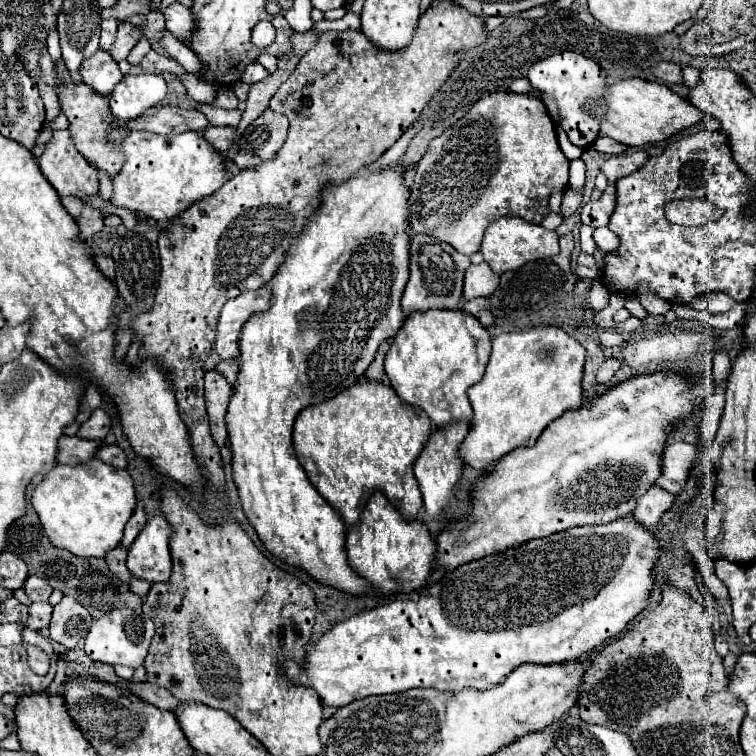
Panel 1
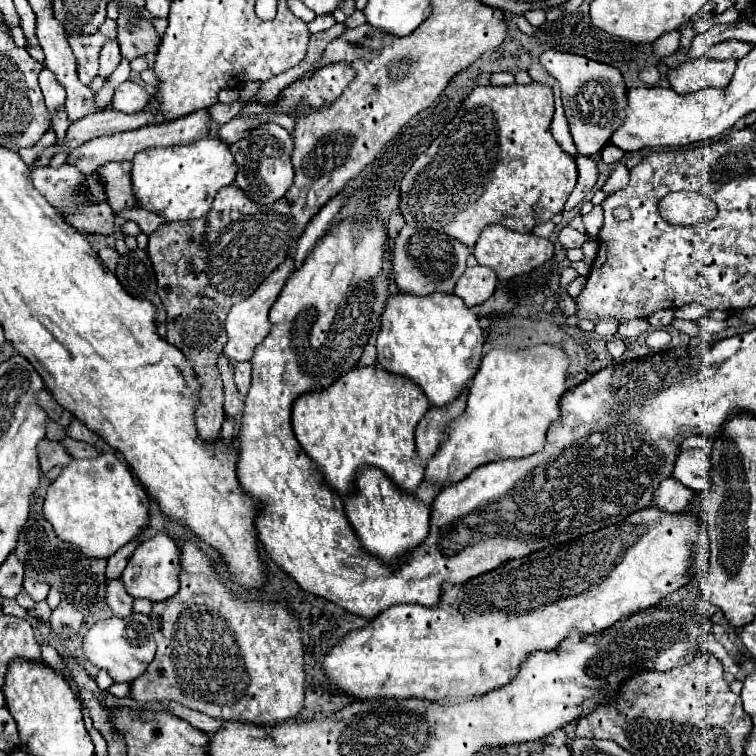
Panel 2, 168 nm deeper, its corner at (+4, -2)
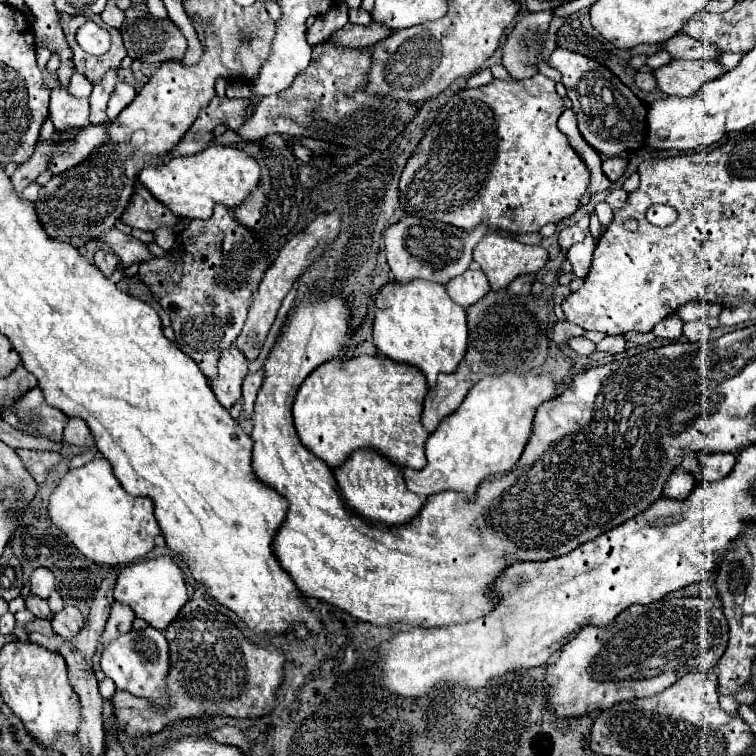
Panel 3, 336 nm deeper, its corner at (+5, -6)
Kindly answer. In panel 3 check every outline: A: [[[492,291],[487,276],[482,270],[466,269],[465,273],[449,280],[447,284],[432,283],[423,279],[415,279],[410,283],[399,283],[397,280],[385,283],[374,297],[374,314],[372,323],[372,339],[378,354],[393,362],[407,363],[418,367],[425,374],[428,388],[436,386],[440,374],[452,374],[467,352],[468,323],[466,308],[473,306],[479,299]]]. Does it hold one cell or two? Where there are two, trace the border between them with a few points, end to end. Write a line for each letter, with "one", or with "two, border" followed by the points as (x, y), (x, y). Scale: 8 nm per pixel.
A: two, border (445, 284), (444, 288), (448, 296), (465, 308)

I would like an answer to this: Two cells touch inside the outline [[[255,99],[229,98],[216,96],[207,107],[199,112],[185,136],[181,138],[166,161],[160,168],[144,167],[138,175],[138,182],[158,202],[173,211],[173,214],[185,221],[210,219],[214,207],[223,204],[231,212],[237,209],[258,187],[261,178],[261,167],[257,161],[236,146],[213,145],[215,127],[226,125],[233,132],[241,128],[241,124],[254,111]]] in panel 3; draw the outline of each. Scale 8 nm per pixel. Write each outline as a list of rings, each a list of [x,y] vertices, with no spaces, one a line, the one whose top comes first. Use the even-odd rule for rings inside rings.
[[[216,96],[207,107],[199,112],[185,136],[181,138],[166,160],[173,157],[188,156],[199,153],[209,146],[214,138],[215,127],[226,125],[233,132],[241,128],[241,124],[251,116],[254,111],[255,99],[229,98]]]
[[[210,143],[194,155],[169,158],[160,168],[144,167],[139,172],[138,182],[178,218],[193,221],[210,219],[218,204],[233,212],[257,189],[260,178],[260,165],[244,150]]]

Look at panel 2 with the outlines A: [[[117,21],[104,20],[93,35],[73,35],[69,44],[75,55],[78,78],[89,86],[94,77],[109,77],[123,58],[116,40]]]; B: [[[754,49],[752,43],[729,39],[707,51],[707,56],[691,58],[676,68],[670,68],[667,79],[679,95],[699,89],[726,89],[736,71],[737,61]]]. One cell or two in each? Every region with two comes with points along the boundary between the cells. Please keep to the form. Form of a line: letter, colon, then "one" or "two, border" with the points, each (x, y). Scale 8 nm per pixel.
A: two, border (113, 36), (101, 46), (98, 53), (99, 75)
B: two, border (706, 56), (718, 59), (733, 58), (736, 61)

